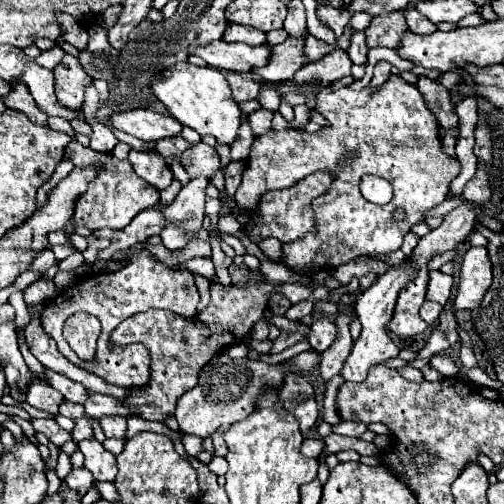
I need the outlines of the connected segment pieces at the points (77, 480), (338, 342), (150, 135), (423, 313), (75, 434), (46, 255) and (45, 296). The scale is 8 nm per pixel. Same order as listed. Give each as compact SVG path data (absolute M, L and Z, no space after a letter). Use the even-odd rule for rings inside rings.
M72 467L72 471L68 473L68 477L64 479L66 481L66 485L68 487L72 487L72 489L80 489L80 487L92 487L92 475L90 475L90 471L86 471L86 467L80 467L80 469L76 469L76 467Z
M350 305L344 313L338 313L336 315L336 327L338 327L338 335L332 343L330 349L326 349L320 357L320 373L322 373L322 379L332 379L334 375L340 373L346 357L350 355L352 351L352 337L350 337L350 323L352 319L356 317L356 311L354 311L354 305Z
M134 109L112 115L112 125L124 133L130 133L132 137L138 137L144 143L156 143L158 139L182 133L182 125L172 115L156 113L152 109Z
M424 301L422 309L420 309L420 317L422 317L428 325L434 325L434 319L440 317L440 311L442 311L442 305L432 303L432 301Z
M80 417L76 419L76 425L72 429L72 441L82 441L82 439L90 439L92 437L92 427L90 427L90 421L86 417Z
M46 247L44 251L40 251L40 253L36 255L36 259L34 259L34 263L32 263L32 269L34 269L34 271L50 269L50 267L54 265L54 261L56 261L56 257L54 257L52 249L50 249L50 247Z
M42 277L24 291L24 301L26 303L46 303L46 301L54 299L56 295L58 295L58 289L56 289L54 281Z

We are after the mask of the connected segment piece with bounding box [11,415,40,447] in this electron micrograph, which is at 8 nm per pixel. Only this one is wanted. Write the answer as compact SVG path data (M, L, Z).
M15 415L11 416L11 419L23 429L23 432L25 433L25 435L34 445L36 445L36 447L40 445L40 443L38 443L38 439L36 439L35 437L36 431L29 421L21 419L20 417Z

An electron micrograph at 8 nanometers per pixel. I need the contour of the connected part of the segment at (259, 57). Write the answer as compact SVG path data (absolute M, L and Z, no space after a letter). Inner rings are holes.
M222 39L210 43L208 47L192 47L192 55L202 57L210 67L222 71L236 71L236 73L248 73L254 67L264 67L266 61L270 61L270 47L264 45L246 45L246 43L226 43Z

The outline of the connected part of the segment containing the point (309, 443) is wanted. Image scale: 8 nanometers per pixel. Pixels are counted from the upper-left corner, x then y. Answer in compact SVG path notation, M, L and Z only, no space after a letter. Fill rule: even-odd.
M304 439L304 443L302 443L302 453L306 457L318 459L322 455L322 449L324 449L324 443L320 439Z

